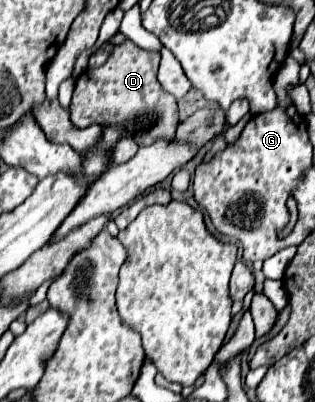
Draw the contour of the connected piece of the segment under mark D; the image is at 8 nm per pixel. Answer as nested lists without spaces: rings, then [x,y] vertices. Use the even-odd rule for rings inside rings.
[[[126,40],[116,46],[104,66],[86,70],[74,88],[72,104],[70,104],[70,120],[76,128],[86,128],[90,124],[118,126],[118,122],[130,122],[130,118],[138,118],[138,114],[150,114],[150,110],[158,110],[158,122],[146,130],[146,134],[138,134],[134,142],[144,146],[150,138],[174,138],[178,126],[178,104],[172,94],[166,94],[156,80],[158,72],[158,52],[142,50],[134,42]]]

